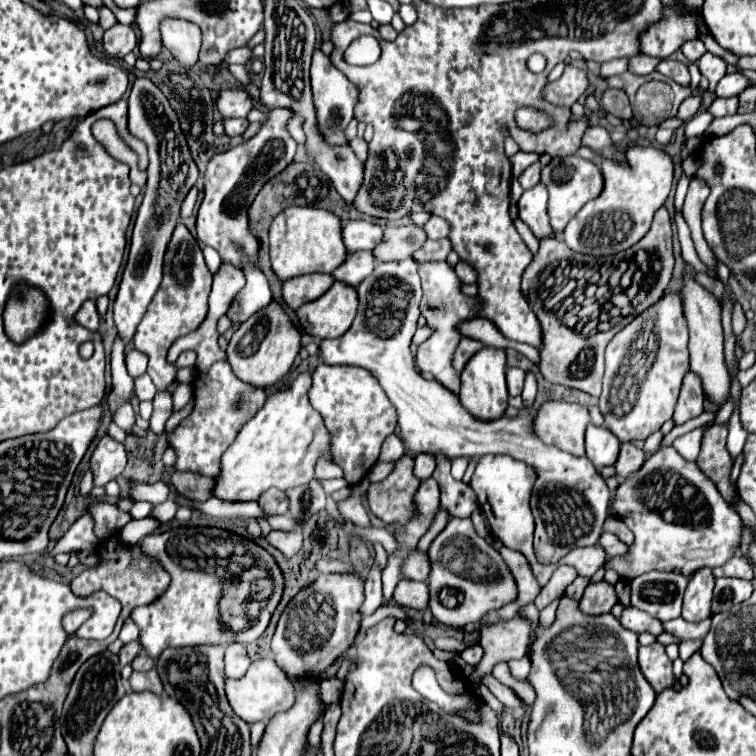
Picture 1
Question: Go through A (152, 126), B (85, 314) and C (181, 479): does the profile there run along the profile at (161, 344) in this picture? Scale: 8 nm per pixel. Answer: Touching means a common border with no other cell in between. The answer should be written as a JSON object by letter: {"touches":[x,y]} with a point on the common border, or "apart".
{"A":{"touches":[159,284]},"B":"apart","C":"apart"}

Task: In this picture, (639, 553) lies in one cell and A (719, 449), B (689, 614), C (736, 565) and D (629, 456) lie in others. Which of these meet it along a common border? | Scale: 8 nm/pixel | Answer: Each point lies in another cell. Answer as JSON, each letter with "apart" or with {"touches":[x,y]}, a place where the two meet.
{"A":{"touches":[712,482]},"B":{"touches":[700,568]},"C":{"touches":[724,563]},"D":{"touches":[637,470]}}

